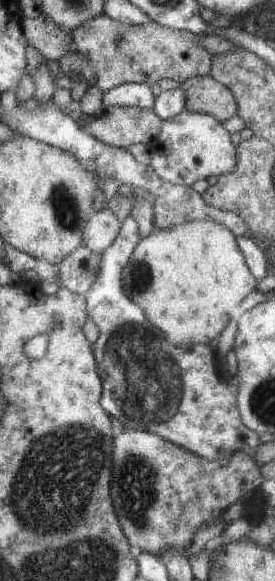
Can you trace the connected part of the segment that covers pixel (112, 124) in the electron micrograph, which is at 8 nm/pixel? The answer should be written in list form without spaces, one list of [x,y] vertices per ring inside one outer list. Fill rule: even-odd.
[[[111,106],[104,109],[101,113],[88,115],[87,131],[93,134],[97,139],[103,141],[107,145],[128,148],[136,143],[148,144],[161,133],[162,119],[151,109],[137,109],[127,106]]]

